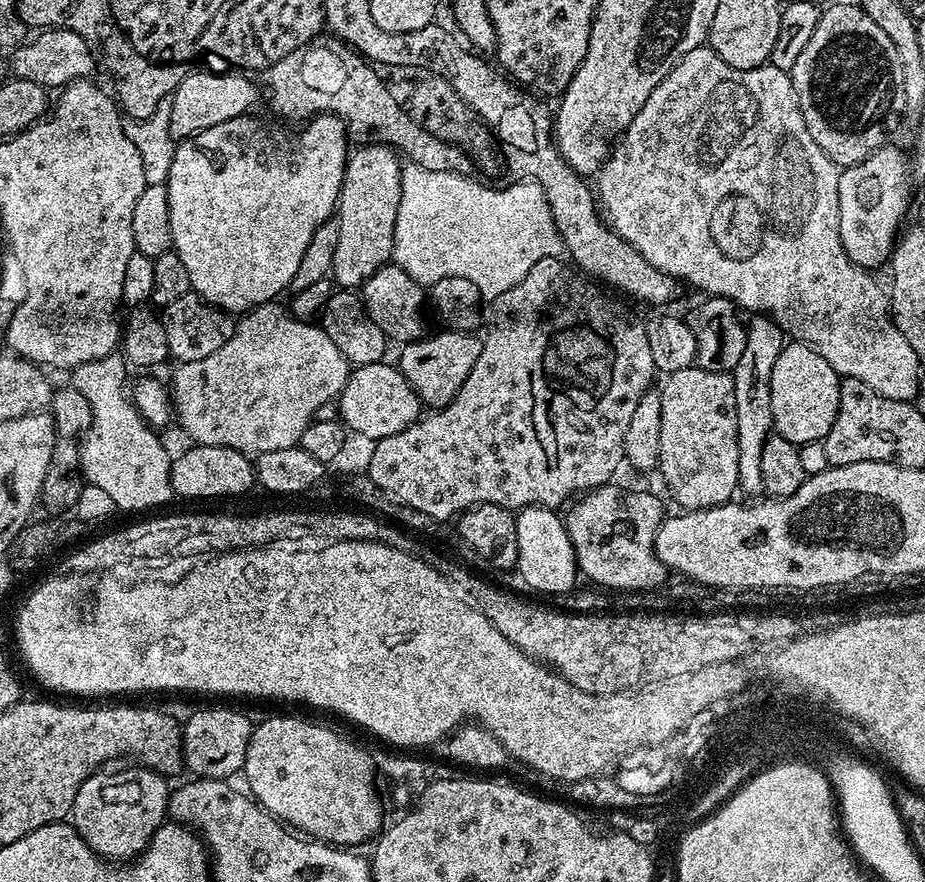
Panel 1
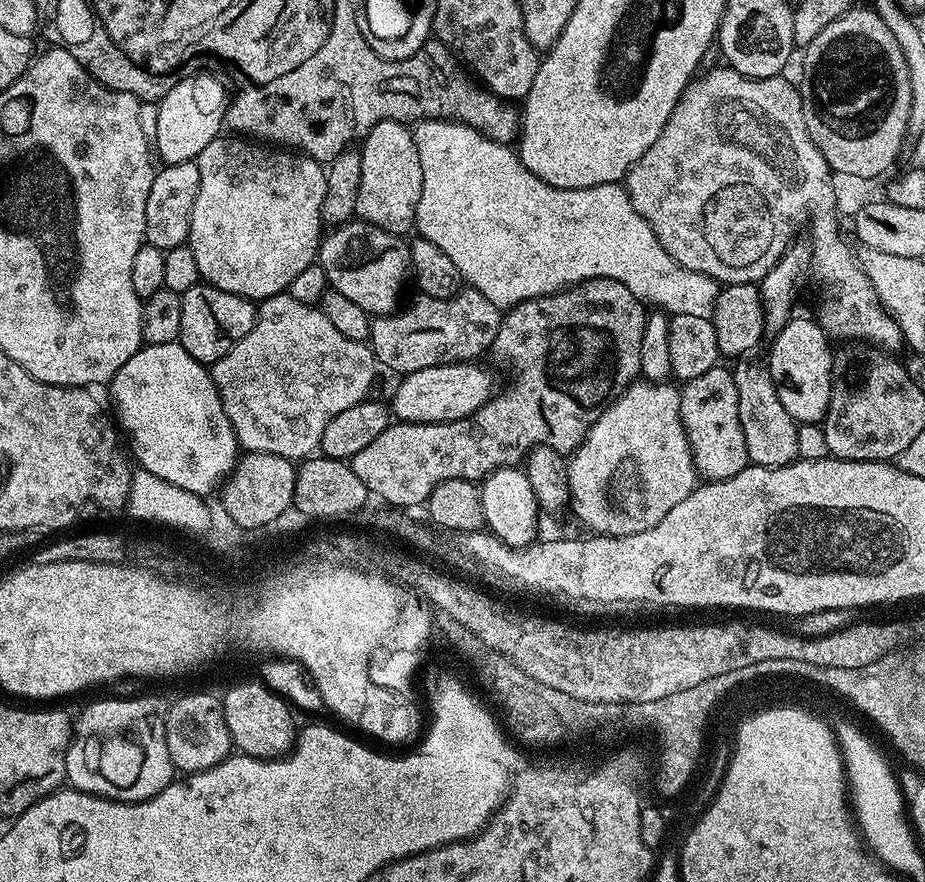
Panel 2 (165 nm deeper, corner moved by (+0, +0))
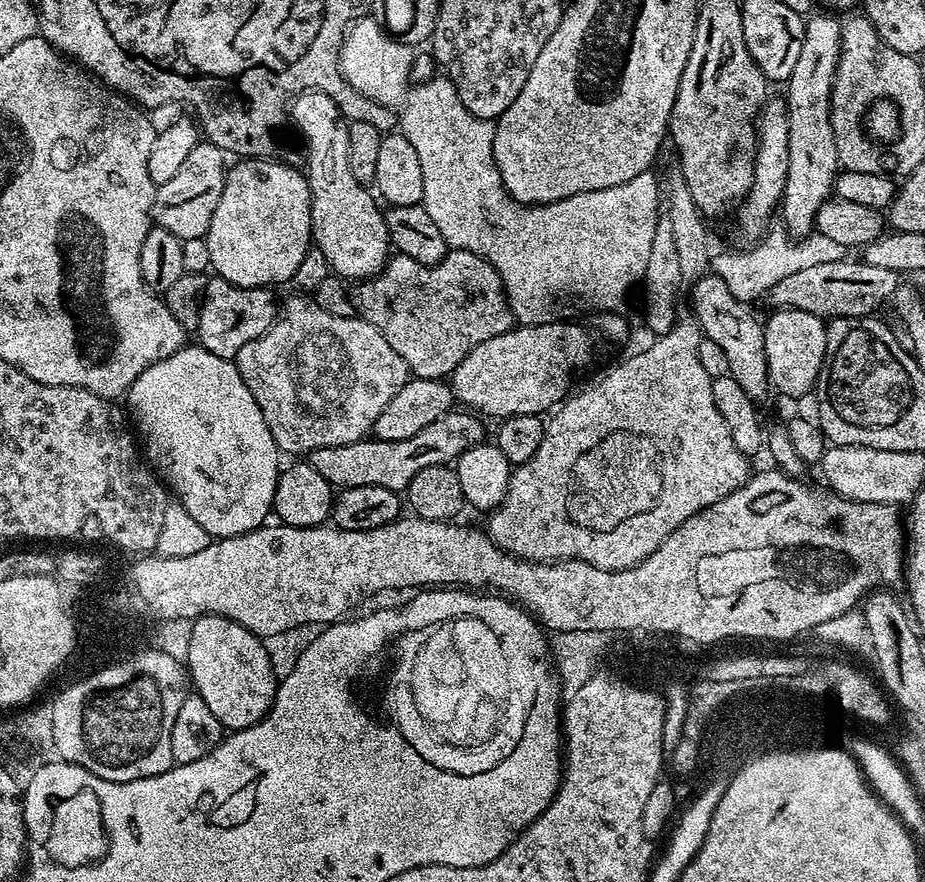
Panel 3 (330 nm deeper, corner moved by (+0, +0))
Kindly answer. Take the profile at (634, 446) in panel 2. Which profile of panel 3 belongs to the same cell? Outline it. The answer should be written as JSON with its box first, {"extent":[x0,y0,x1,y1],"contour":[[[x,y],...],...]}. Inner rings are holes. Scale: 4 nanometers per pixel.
{"extent":[486,322,750,572],"contour":[[[677,322],[675,326],[671,328],[664,336],[657,336],[651,342],[652,345],[649,348],[644,348],[641,352],[633,354],[629,360],[624,360],[621,364],[616,364],[604,377],[601,378],[597,384],[592,384],[589,388],[584,388],[580,393],[569,395],[567,399],[563,401],[551,413],[552,421],[549,419],[544,425],[544,437],[542,442],[538,446],[536,453],[529,458],[525,464],[517,464],[512,469],[512,477],[508,479],[508,489],[506,490],[506,496],[504,501],[499,504],[498,507],[491,509],[490,515],[492,516],[488,520],[486,525],[486,531],[492,541],[496,543],[496,547],[501,548],[504,552],[508,552],[512,556],[518,556],[521,560],[530,560],[533,562],[551,562],[554,560],[585,560],[587,564],[593,564],[596,568],[606,568],[611,572],[621,572],[623,568],[632,568],[635,564],[641,564],[650,554],[654,554],[654,550],[658,550],[658,546],[662,546],[662,542],[666,542],[666,538],[670,538],[670,534],[674,534],[674,530],[678,530],[678,526],[682,526],[682,522],[686,522],[694,514],[701,512],[706,506],[710,506],[714,502],[721,500],[730,494],[734,490],[738,490],[749,478],[750,464],[749,457],[743,456],[738,450],[738,446],[734,446],[734,438],[730,438],[730,430],[726,426],[726,422],[722,418],[722,414],[718,414],[718,408],[714,406],[714,398],[712,394],[712,382],[713,379],[708,376],[706,370],[703,369],[702,362],[700,361],[699,354],[697,352],[700,341],[702,339],[702,333],[700,331],[699,324],[695,322]]]}

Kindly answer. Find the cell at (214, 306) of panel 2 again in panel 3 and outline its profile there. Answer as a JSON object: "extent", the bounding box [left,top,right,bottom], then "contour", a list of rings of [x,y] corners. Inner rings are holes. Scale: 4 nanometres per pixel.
{"extent":[195,278,278,360],"contour":[[[212,278],[204,285],[204,297],[200,303],[200,317],[195,335],[200,336],[199,347],[218,354],[218,358],[232,360],[254,338],[264,336],[266,330],[278,319],[278,300],[271,287],[240,288],[219,278]]]}

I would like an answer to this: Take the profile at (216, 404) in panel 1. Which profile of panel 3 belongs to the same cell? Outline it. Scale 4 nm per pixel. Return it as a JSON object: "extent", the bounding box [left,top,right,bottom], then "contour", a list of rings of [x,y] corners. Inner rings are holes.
{"extent":[234,294,410,454],"contour":[[[292,294],[285,304],[283,301],[276,323],[271,324],[264,336],[246,342],[246,346],[238,350],[234,363],[242,374],[242,382],[246,382],[250,394],[254,394],[254,402],[258,402],[266,418],[266,426],[270,426],[277,448],[284,454],[307,454],[316,448],[342,446],[365,439],[378,414],[410,378],[406,362],[398,358],[390,342],[386,342],[370,322],[355,315],[338,318],[326,314],[315,299],[304,294]]]}

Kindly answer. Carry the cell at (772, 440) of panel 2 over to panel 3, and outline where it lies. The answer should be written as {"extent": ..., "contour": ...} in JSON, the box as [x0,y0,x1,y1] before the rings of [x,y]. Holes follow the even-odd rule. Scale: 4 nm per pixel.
{"extent":[691,274,770,398],"contour":[[[707,274],[691,285],[692,308],[696,311],[695,323],[699,324],[703,339],[714,342],[725,352],[728,363],[727,375],[738,382],[751,398],[758,398],[770,392],[768,383],[768,363],[764,349],[764,325],[755,320],[745,305],[736,300],[720,276]]]}

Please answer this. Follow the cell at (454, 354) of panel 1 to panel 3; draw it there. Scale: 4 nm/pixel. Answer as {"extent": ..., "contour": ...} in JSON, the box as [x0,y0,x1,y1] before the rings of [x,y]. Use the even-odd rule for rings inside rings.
{"extent":[351,248,514,380],"contour":[[[461,248],[451,249],[437,264],[414,262],[414,258],[393,255],[384,269],[369,280],[361,280],[351,289],[352,306],[359,319],[370,322],[390,342],[391,348],[406,362],[409,373],[421,380],[438,380],[451,377],[452,372],[474,350],[490,338],[510,331],[514,326],[512,309],[508,307],[508,297],[504,295],[504,283],[478,254]]]}

